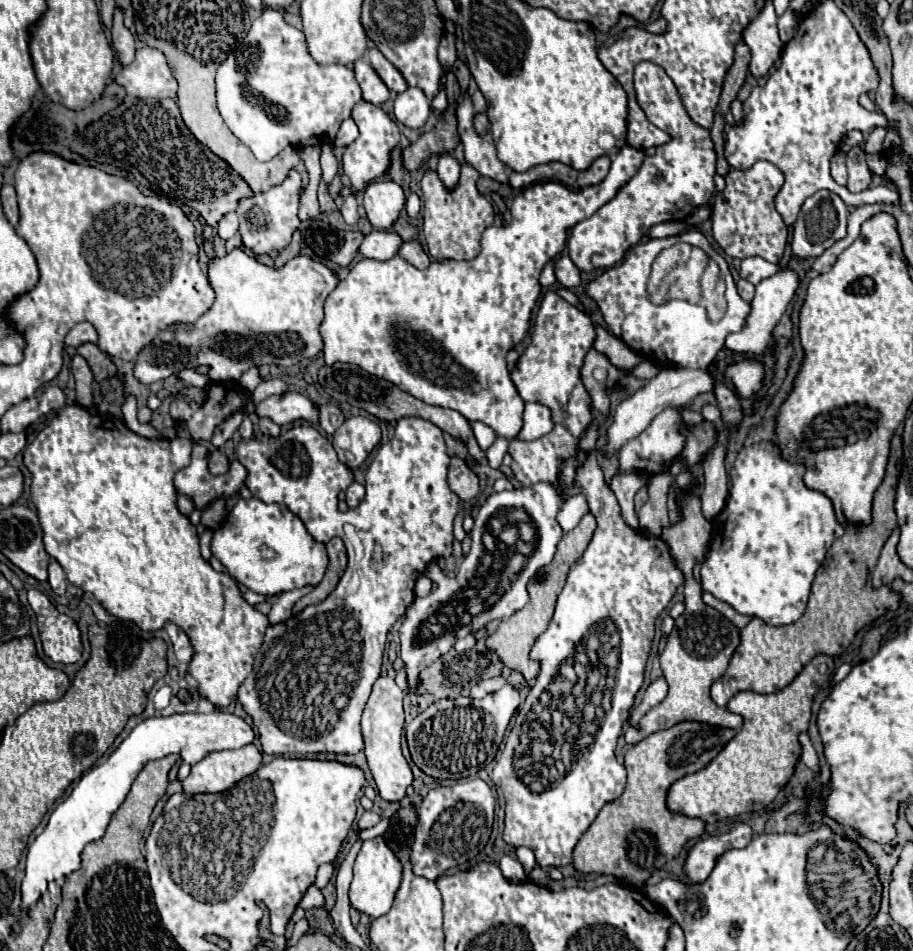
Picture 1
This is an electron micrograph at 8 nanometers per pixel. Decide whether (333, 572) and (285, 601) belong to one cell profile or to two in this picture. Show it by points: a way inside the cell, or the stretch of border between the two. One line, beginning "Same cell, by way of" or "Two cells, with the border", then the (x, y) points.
Two cells, with the border (293, 616), (292, 607), (296, 604), (296, 601), (299, 601), (302, 597), (304, 597), (304, 595), (311, 593), (316, 588), (316, 586)

